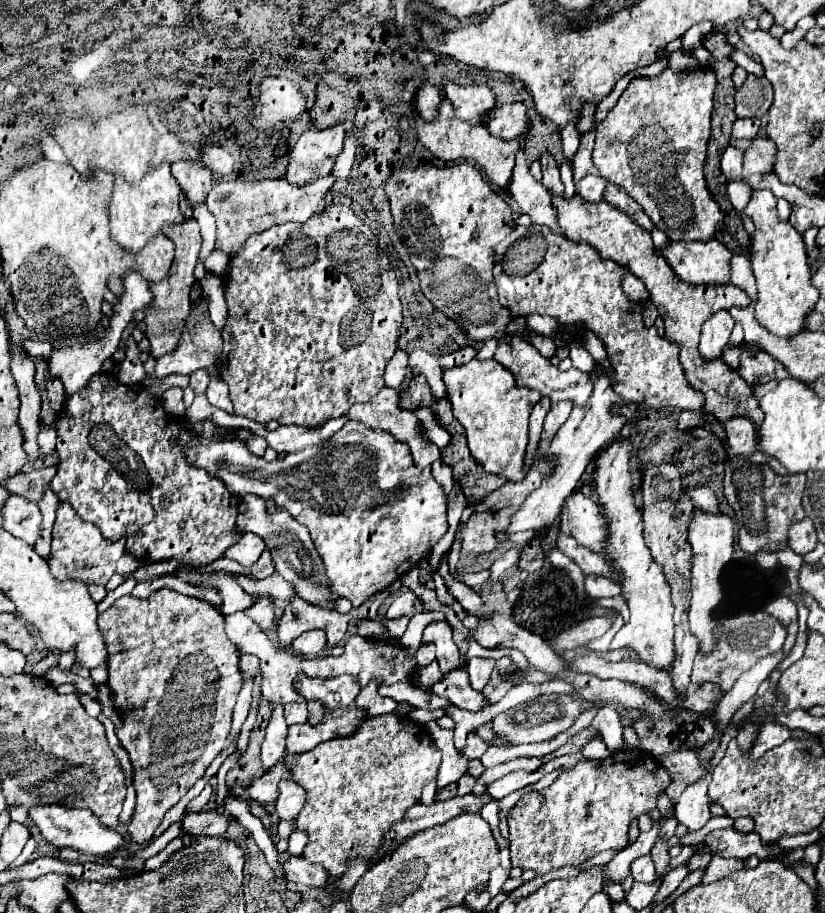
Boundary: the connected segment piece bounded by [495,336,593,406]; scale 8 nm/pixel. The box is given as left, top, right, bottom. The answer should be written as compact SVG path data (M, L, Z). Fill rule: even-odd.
M511 336L511 342L503 342L503 346L499 346L497 352L495 352L495 360L501 366L505 366L507 370L513 372L513 376L517 378L517 386L527 386L527 388L539 390L541 396L547 396L551 400L551 404L571 400L573 406L581 406L581 404L585 404L589 400L589 396L593 392L591 374L585 374L585 372L581 372L577 368L571 368L567 372L559 370L547 358L543 358L539 354L539 350L531 342L519 338L519 336Z

